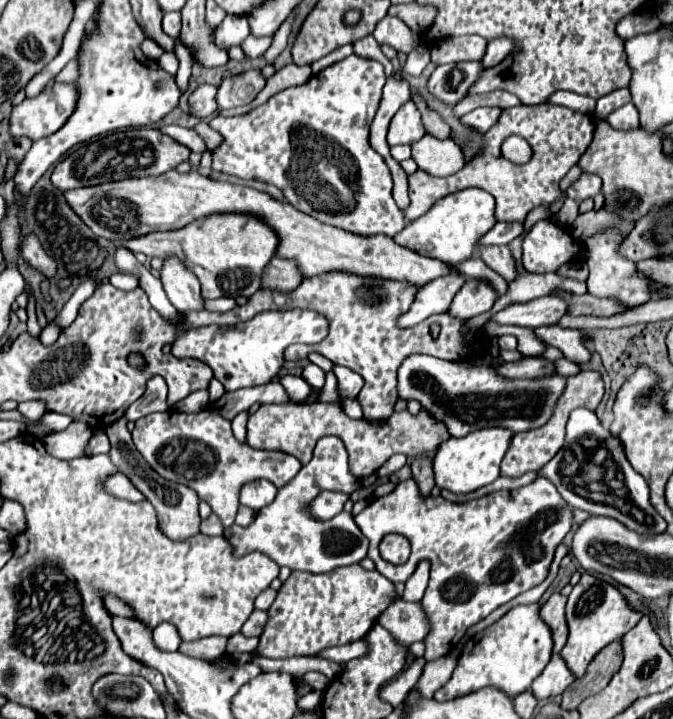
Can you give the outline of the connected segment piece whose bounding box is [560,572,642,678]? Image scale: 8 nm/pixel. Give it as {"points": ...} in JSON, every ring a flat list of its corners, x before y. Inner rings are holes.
{"points":[[584,572,580,582,572,588,572,594,568,596,568,602,566,602,568,642,560,652,562,660,566,662,566,666,576,678,584,676,592,658,610,642,620,640,630,628,634,628,634,624,638,624,640,618,642,614,630,610,624,596,612,584]]}

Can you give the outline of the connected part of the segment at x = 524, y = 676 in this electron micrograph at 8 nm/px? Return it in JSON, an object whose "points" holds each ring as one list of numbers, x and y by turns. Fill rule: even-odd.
{"points":[[538,604,516,606,496,624,470,638,458,658,452,678,434,694,434,700,452,700,486,686,494,686,510,698,526,692,532,680,544,670,552,654,552,636,538,616]]}

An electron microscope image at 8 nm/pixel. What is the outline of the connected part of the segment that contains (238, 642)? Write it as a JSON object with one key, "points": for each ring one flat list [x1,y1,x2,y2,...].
{"points":[[234,634,228,638,228,654,252,652,258,646,258,638,246,638,242,634]]}

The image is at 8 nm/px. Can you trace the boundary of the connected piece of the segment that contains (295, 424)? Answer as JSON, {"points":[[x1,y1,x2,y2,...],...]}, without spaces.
{"points":[[342,400,324,404,324,402,314,402,312,406,306,404,286,404,286,406,274,406,266,404,260,406,258,412,254,412,248,420,248,444,252,448,262,448,262,450,282,450,292,456,296,456,302,464,308,464,314,452,316,442,322,436,338,436,342,438,346,450,350,452,350,472,354,478,362,480,374,472,394,454,404,454,410,458,416,456,434,456,440,448,442,442,450,438,450,432,444,422,436,420,428,410,420,408,420,412,414,416,410,410,394,412,382,426,374,426,370,422,362,420,352,420,346,416,342,408]]}

